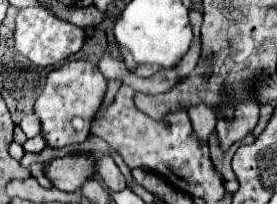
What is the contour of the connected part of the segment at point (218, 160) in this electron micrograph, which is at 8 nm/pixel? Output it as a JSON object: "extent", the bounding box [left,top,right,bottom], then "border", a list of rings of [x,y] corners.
{"extent":[209,132,245,180],"border":[[[213,132],[209,136],[209,148],[211,148],[211,160],[213,160],[213,166],[219,170],[219,174],[223,174],[225,180],[231,180],[233,178],[233,170],[231,170],[231,156],[235,154],[235,150],[245,144],[245,138],[241,142],[235,142],[229,152],[223,152],[221,146],[219,146],[219,138],[217,138],[217,132]]]}

